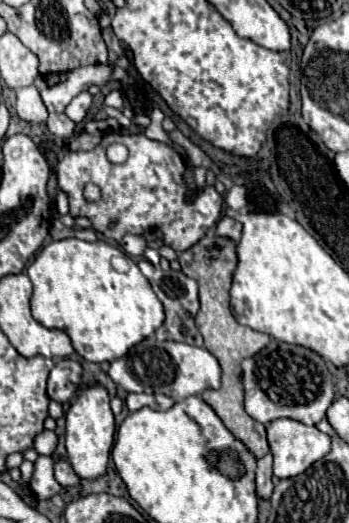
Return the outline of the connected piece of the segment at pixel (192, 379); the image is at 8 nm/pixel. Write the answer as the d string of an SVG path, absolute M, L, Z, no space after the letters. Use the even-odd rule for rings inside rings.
M147 337L145 341L135 345L125 357L111 361L109 375L125 391L153 391L155 395L169 395L175 401L199 395L207 389L219 389L221 385L221 367L205 347L193 347L177 341L157 341L155 337Z

